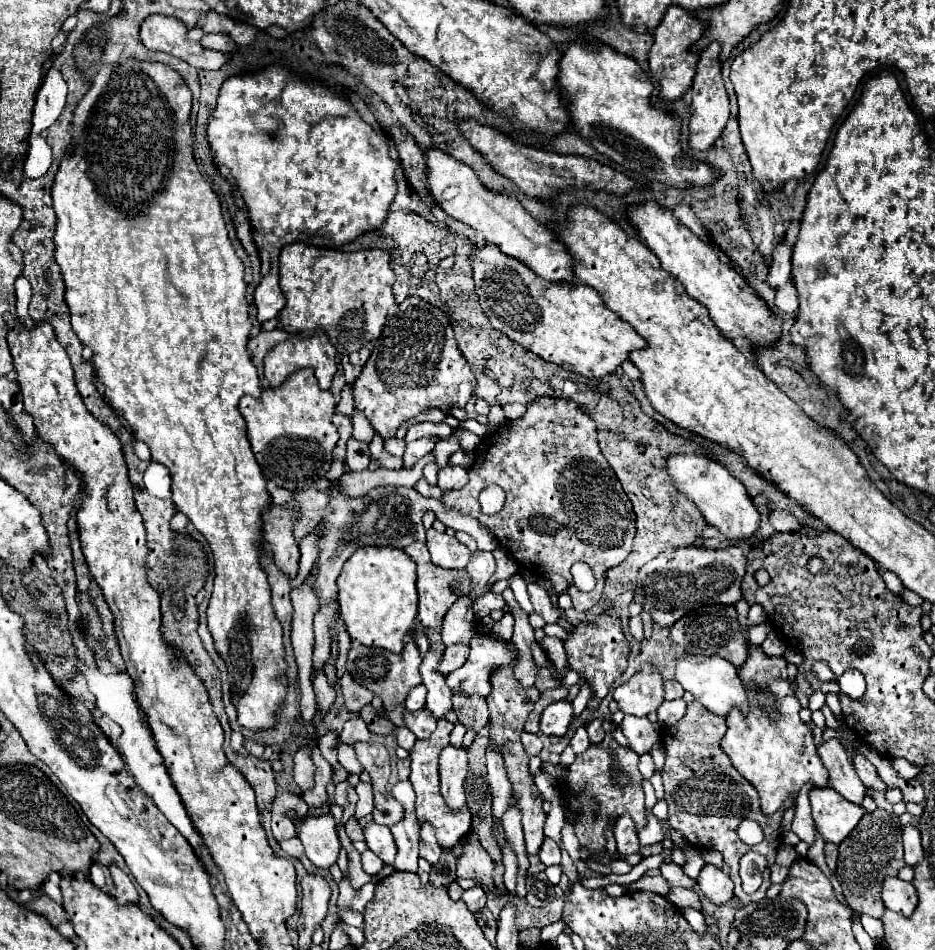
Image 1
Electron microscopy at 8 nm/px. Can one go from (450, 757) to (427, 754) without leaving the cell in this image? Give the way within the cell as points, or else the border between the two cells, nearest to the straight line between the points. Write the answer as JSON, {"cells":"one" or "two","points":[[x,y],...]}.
{"cells":"two","points":[[450,743],[441,750],[439,756],[440,791],[449,808],[452,808],[454,811],[460,811],[466,803]]}

